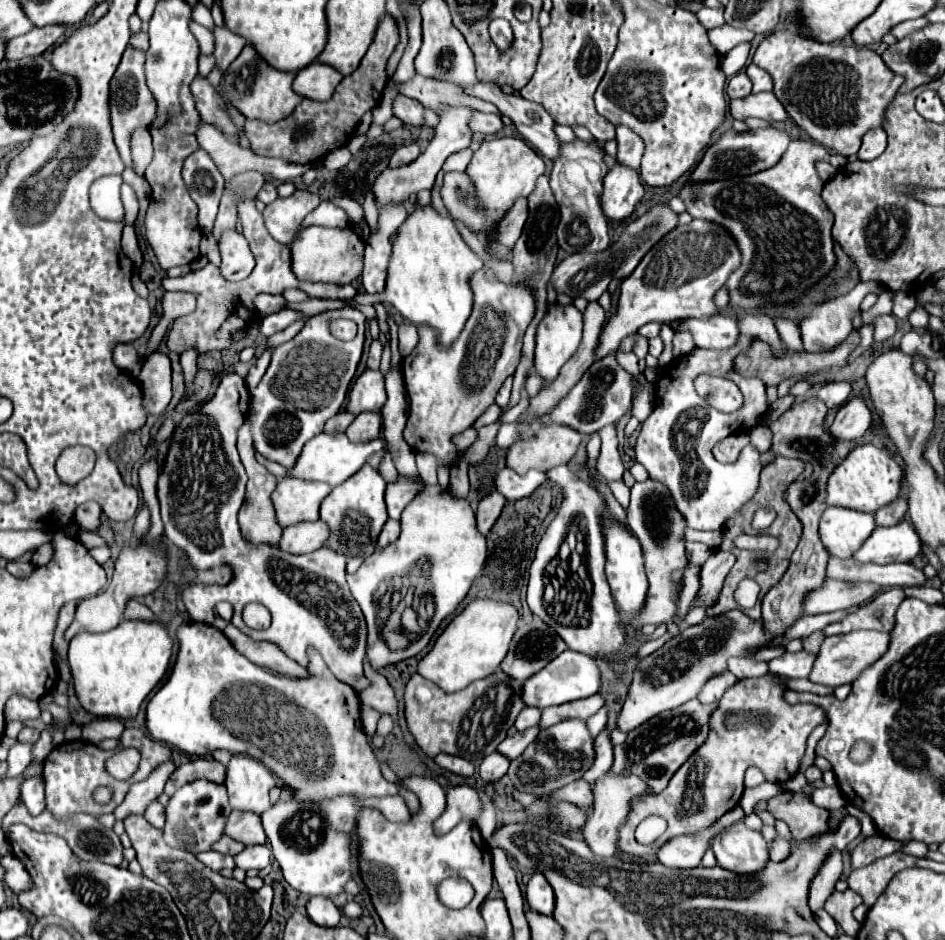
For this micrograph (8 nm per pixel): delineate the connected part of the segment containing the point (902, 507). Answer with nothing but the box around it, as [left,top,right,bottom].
[875,496,907,526]

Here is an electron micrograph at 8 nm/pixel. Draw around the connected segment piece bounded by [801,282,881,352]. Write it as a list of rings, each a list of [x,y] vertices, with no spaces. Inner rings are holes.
[[[859,282],[849,294],[841,296],[835,302],[821,302],[811,308],[811,312],[801,320],[801,338],[805,350],[823,352],[825,348],[833,348],[849,336],[853,330],[851,316],[853,308],[859,308],[865,294],[881,292],[879,282]]]

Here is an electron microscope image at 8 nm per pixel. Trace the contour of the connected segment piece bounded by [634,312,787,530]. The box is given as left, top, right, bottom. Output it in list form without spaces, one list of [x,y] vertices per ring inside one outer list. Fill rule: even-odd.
[[[743,312],[737,314],[735,320],[739,326],[739,338],[735,346],[727,350],[693,348],[689,354],[677,358],[671,368],[661,374],[655,384],[655,410],[649,420],[643,422],[634,447],[635,460],[645,466],[649,478],[661,480],[669,490],[673,490],[677,510],[687,518],[689,528],[695,530],[721,530],[723,524],[739,508],[743,508],[745,502],[753,498],[753,492],[757,492],[759,486],[759,458],[755,458],[755,462],[745,468],[743,464],[721,464],[711,454],[713,446],[721,442],[723,436],[729,436],[739,430],[751,430],[767,412],[765,386],[757,378],[741,378],[741,374],[733,372],[733,356],[745,352],[753,336],[771,344],[773,350],[787,350],[781,344],[777,330],[773,328],[773,320],[769,316],[757,312]],[[699,374],[721,376],[735,382],[743,394],[743,406],[731,414],[721,414],[715,408],[707,406],[707,402],[697,396],[693,386],[693,380]]]

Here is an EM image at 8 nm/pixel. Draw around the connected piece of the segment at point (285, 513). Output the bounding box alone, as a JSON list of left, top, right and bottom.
[271,476,331,528]

